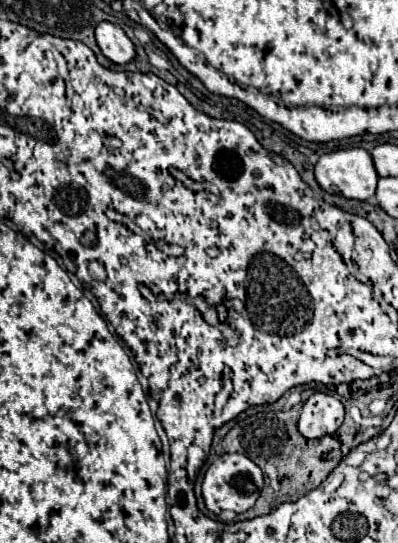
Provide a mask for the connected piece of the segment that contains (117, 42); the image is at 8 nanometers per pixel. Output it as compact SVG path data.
M100 22L96 26L96 42L102 54L114 64L128 64L136 58L136 48L126 32L110 22Z

